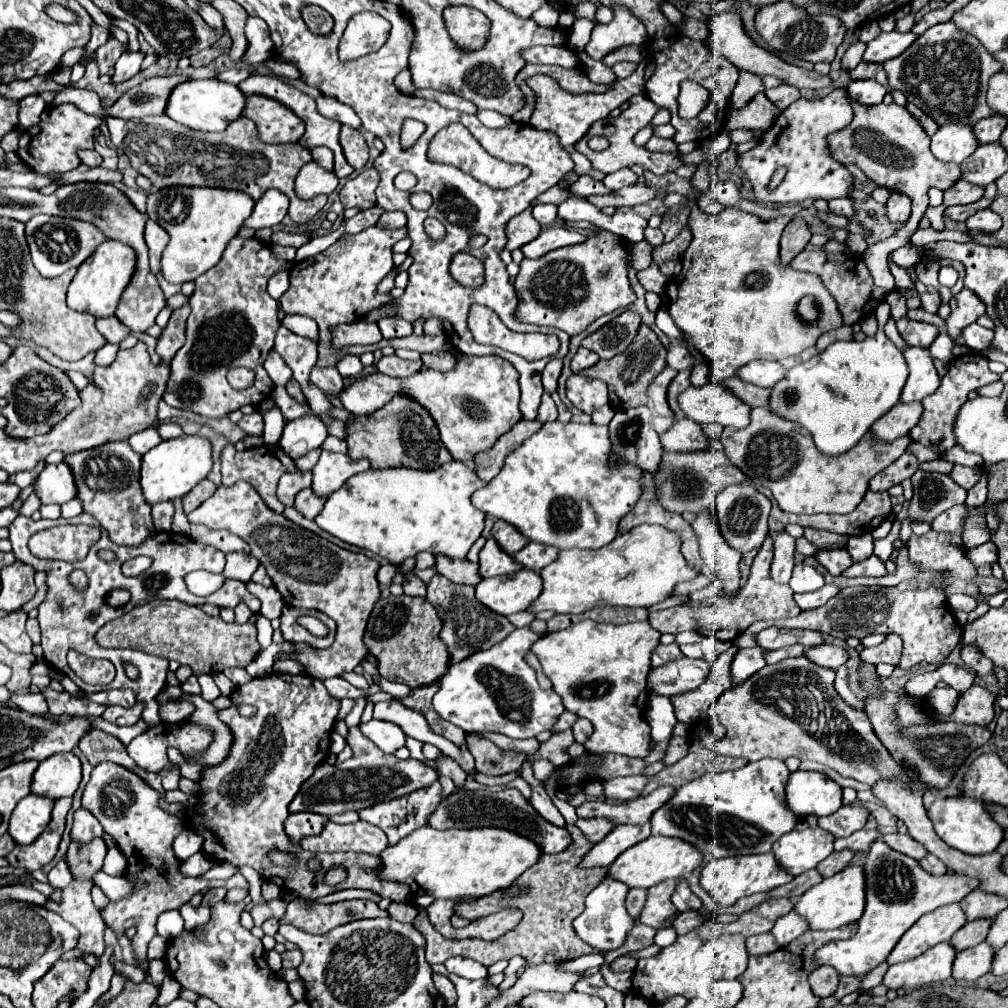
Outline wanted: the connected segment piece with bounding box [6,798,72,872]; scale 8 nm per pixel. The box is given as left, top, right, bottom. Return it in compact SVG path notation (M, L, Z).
M60 798L54 804L52 810L52 820L46 826L46 830L28 846L16 846L6 858L10 862L10 866L14 868L26 868L28 872L34 872L42 866L46 866L56 850L58 844L62 840L62 832L64 832L64 822L66 822L66 814L72 806L72 798Z

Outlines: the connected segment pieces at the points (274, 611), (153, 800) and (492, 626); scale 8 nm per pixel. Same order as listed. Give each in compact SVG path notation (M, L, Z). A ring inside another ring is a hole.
M246 582L246 588L248 592L252 592L260 602L262 602L262 608L260 608L260 614L264 614L266 618L274 620L274 618L280 618L282 614L282 596L278 594L276 588L266 588L262 584L256 584L256 582Z
M102 762L92 770L92 778L84 788L82 794L82 808L88 808L98 822L102 824L104 832L110 834L116 840L118 850L126 856L126 878L130 882L142 882L144 886L128 894L126 898L120 898L116 902L108 902L100 910L102 920L108 928L112 928L116 934L126 936L126 930L130 926L136 926L136 934L130 938L134 958L138 960L138 966L146 972L148 970L148 942L156 936L156 918L158 914L180 908L180 904L188 902L196 892L204 892L214 886L230 888L246 888L248 882L238 872L232 876L232 882L226 880L204 880L202 876L184 876L180 872L180 860L176 858L172 850L174 838L186 828L186 820L172 816L164 812L158 806L158 792L152 790L142 778L138 778L134 772L126 770L120 764L114 762Z
M436 574L432 582L428 584L428 594L426 600L434 604L440 620L442 620L442 630L440 630L440 640L444 640L448 654L452 656L452 664L472 656L472 652L480 652L484 648L492 648L494 644L502 642L514 626L508 622L508 618L492 612L484 604L476 602L474 596L474 586L466 584L454 584L448 578Z

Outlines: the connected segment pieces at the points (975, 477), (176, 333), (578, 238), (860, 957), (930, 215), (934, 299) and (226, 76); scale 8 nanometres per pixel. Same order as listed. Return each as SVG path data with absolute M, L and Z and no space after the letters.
M955 464L949 476L962 488L969 490L978 483L982 475L979 468L970 468Z
M184 304L182 308L174 310L170 316L168 326L162 330L162 336L158 338L156 352L164 362L170 362L172 356L178 352L178 348L184 344L184 330L186 330L186 318L190 314L190 306Z
M550 226L546 230L540 232L538 238L534 238L532 242L528 242L526 246L522 246L522 252L526 258L540 258L556 248L564 248L564 246L574 246L574 244L582 244L586 240L584 234L572 230L572 228L564 228L564 226Z
M876 840L866 854L864 860L866 870L866 910L862 918L858 920L858 932L850 940L836 940L824 944L816 952L818 964L830 964L834 966L842 976L858 976L874 970L878 964L882 964L888 954L894 950L902 934L924 914L952 904L960 902L964 896L968 896L972 890L976 890L978 880L970 878L966 874L948 872L944 876L932 876L924 872L916 860L908 856L900 856L900 852L894 852L888 848L882 840Z
M941 204L937 207L930 207L928 206L924 216L927 217L931 222L931 227L936 229L937 231L942 231L945 229L943 215L946 206Z
M930 290L930 292L926 292L926 294L920 294L920 298L922 298L922 306L924 306L924 310L928 310L928 312L938 312L938 306L940 306L940 294L936 292L936 290Z
M226 70L226 72L220 72L218 74L218 78L220 80L226 80L226 82L232 82L232 84L240 84L240 82L244 82L246 78L250 76L250 72L248 70Z

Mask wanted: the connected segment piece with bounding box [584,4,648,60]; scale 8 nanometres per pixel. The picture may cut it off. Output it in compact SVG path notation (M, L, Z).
M616 4L616 6L612 6L612 12L614 12L612 22L594 26L594 30L590 34L590 42L584 48L584 52L592 60L602 60L608 52L612 52L620 46L644 44L648 40L644 24L640 20L636 20L636 16L628 8Z

